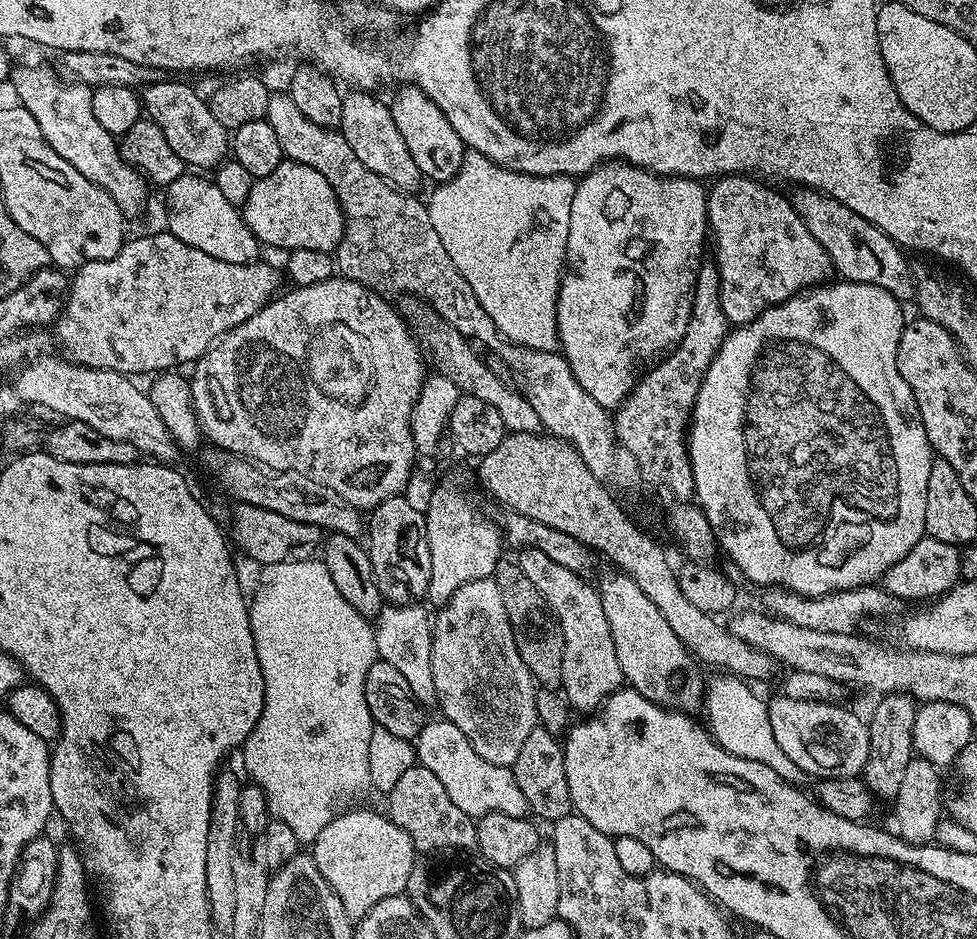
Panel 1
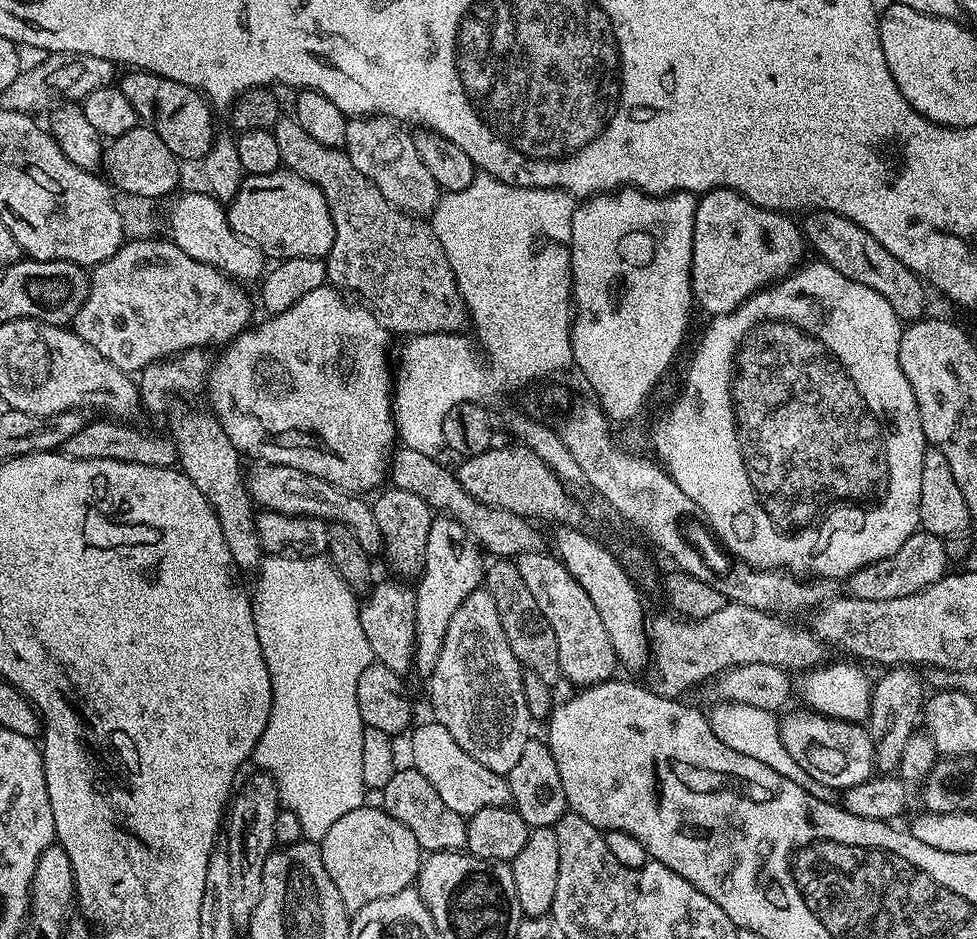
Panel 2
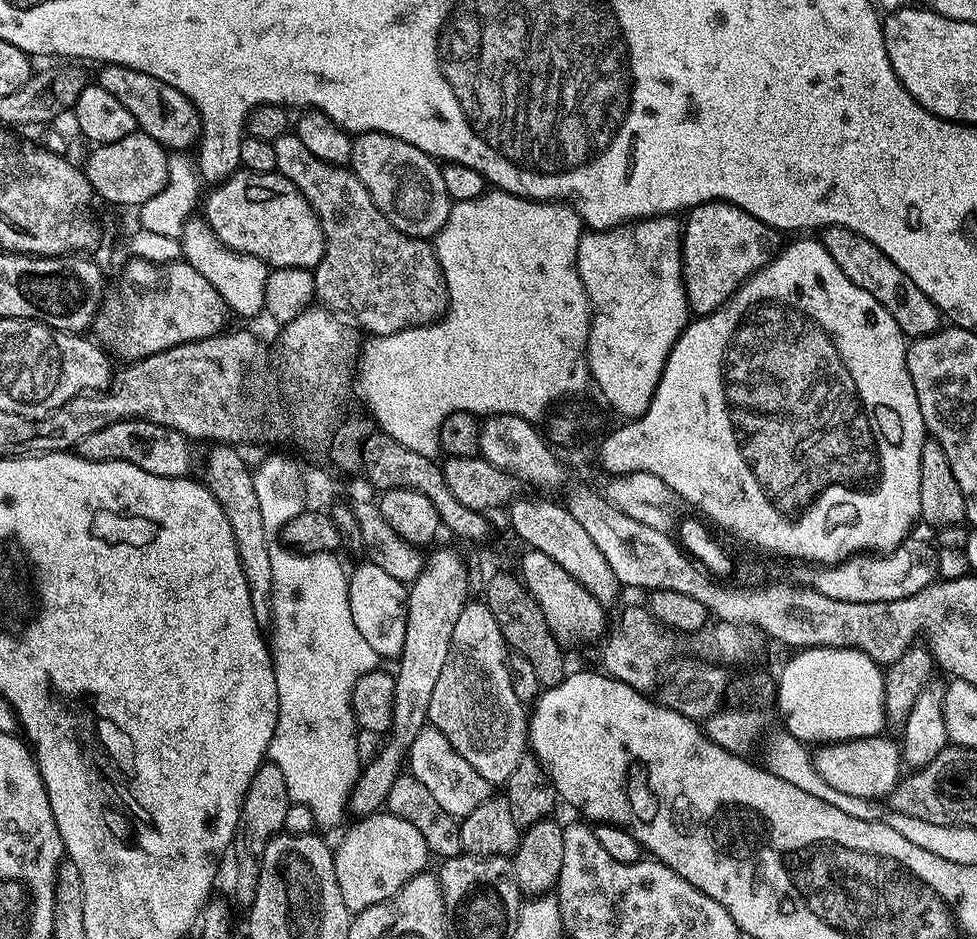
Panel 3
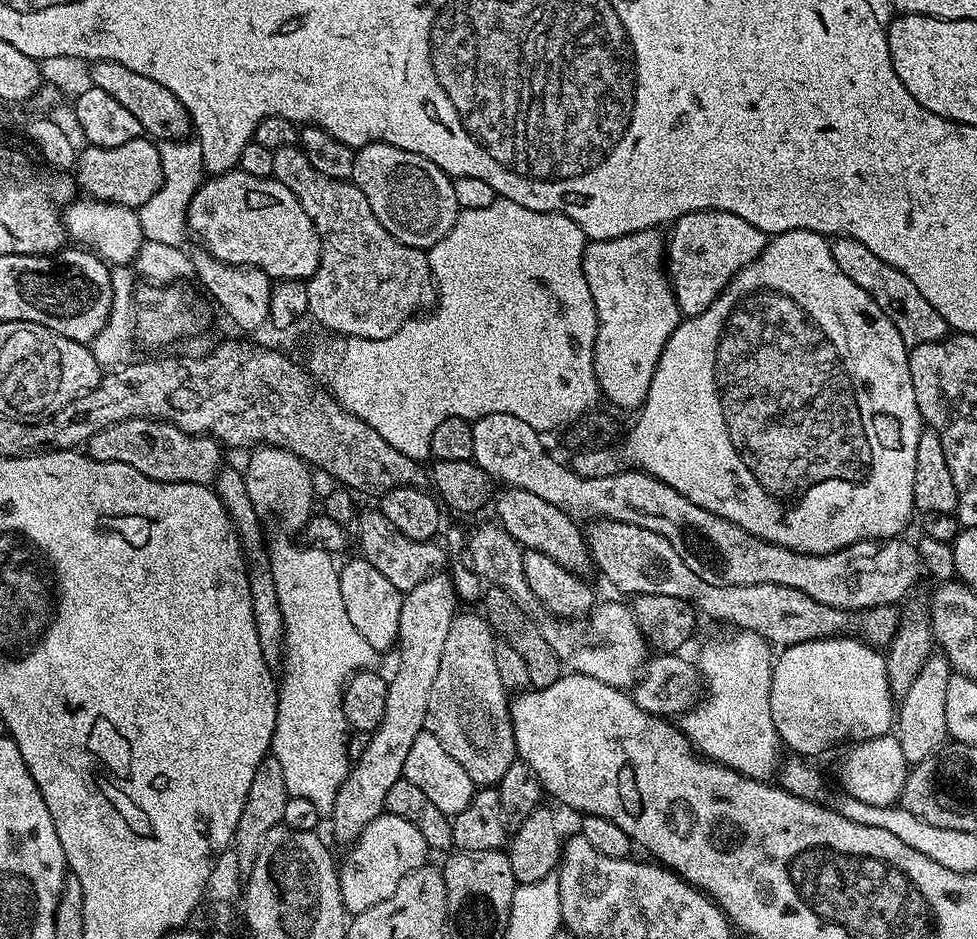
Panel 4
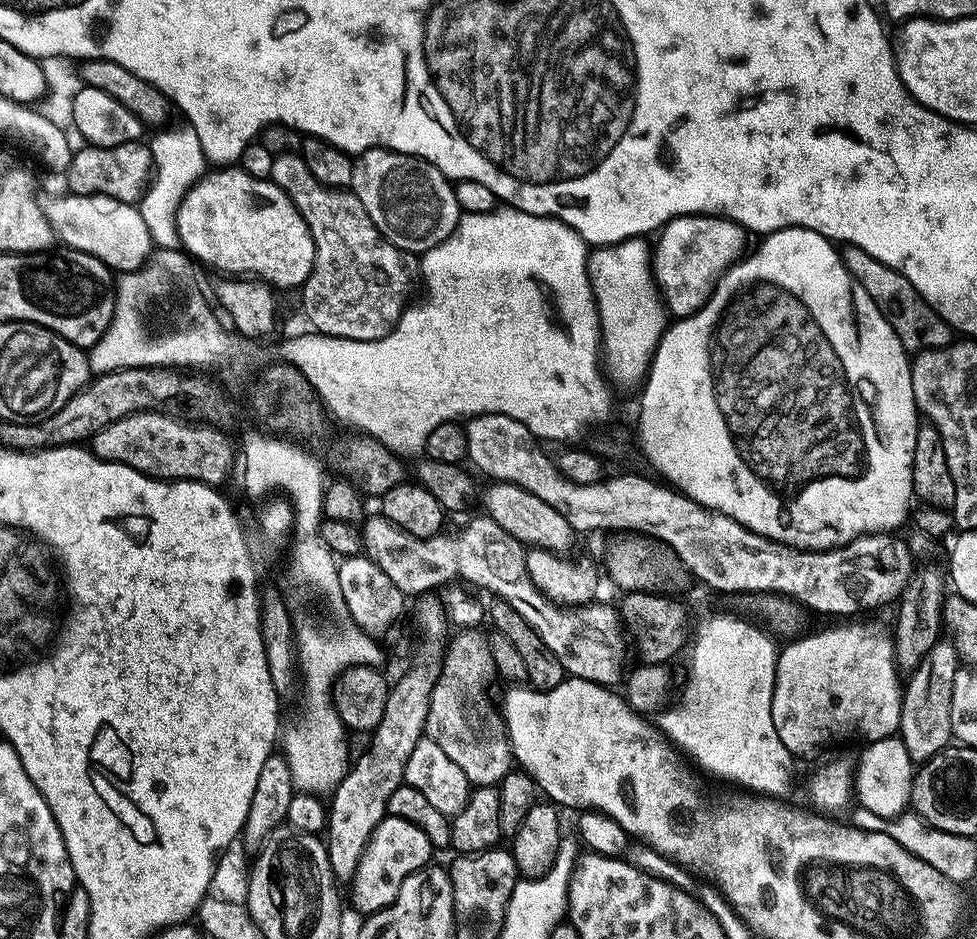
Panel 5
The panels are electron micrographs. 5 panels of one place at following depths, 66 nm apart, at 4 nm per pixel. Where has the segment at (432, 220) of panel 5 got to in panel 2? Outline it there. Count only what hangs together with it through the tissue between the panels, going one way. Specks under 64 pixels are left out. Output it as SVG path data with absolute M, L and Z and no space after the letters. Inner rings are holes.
M386 116L349 119L343 151L348 153L350 162L354 162L354 170L378 186L386 202L413 218L428 218L440 203L442 189L437 186L434 174L426 168L426 162L422 162L413 133L404 128L407 127Z

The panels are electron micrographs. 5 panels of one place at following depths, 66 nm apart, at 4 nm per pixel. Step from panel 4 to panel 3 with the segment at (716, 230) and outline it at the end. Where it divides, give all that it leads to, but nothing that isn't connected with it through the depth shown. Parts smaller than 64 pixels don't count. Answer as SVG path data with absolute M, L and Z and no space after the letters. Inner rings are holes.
M725 200L697 204L687 216L688 221L685 219L682 224L684 293L688 295L689 309L697 317L709 316L726 303L748 277L762 271L779 256L782 236L777 229L766 226L766 222Z

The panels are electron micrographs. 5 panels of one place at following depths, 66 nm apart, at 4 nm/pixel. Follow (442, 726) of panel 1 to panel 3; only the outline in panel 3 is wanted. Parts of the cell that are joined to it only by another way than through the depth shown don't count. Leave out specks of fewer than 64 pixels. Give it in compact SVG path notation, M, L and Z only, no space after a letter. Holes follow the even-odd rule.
M425 726L408 747L406 768L411 776L422 782L422 786L426 786L426 790L430 790L446 814L457 818L470 814L474 806L482 806L482 802L486 802L494 792L493 785L488 784L486 778L482 778L482 774L478 774L478 770L474 770L466 758L462 758L462 754L452 749L442 733L431 726Z

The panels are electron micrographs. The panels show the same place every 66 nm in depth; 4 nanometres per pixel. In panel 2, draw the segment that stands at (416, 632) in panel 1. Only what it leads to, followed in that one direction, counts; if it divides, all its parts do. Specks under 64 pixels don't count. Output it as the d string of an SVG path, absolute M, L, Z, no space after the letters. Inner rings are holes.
M394 582L375 583L367 596L361 601L359 621L362 623L362 630L370 644L373 657L387 670L396 675L405 675L405 671L413 665L415 659L416 644L416 594L409 587L400 586Z

